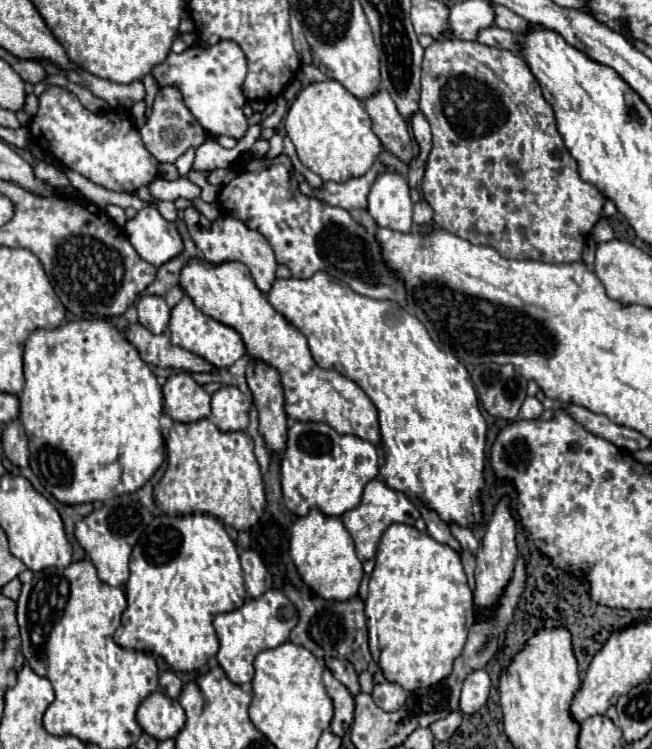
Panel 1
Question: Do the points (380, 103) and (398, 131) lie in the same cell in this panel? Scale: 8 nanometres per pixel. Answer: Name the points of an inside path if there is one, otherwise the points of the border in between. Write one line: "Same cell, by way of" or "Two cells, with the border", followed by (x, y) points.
Same cell, by way of (376, 109), (390, 127)

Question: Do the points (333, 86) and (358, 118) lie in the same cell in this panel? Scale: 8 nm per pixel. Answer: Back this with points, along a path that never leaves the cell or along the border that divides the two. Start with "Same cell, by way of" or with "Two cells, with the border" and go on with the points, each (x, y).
Same cell, by way of (347, 101)

